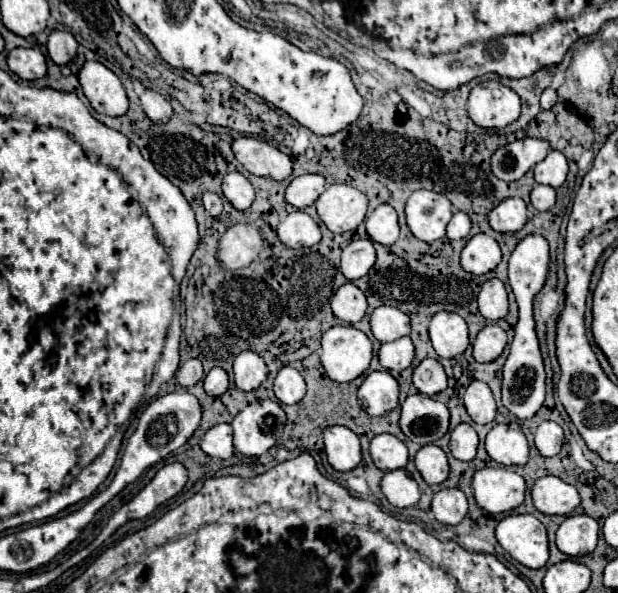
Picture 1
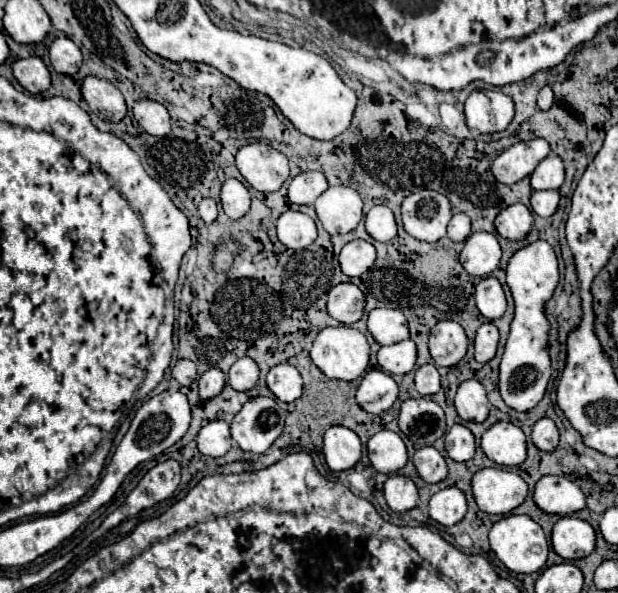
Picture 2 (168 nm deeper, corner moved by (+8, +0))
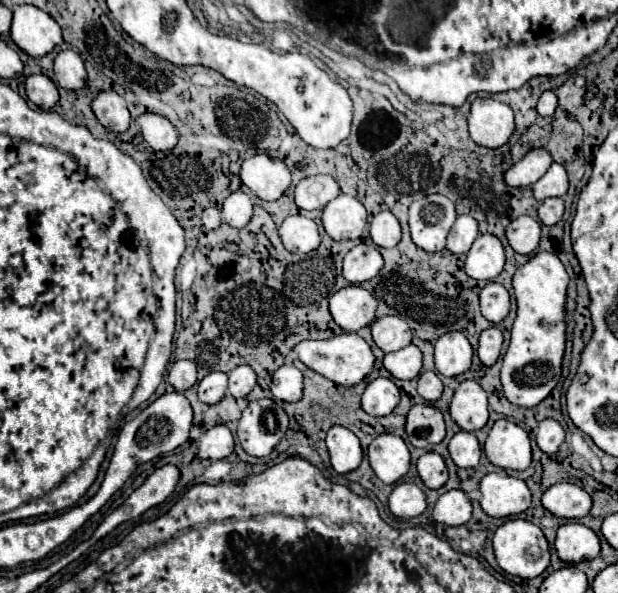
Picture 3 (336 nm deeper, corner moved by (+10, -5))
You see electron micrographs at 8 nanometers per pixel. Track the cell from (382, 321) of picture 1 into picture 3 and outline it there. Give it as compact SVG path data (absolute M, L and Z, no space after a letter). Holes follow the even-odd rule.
M386 315L382 319L376 319L370 325L370 329L372 329L374 343L384 353L398 351L412 341L412 331L408 329L408 323L400 317L394 317L394 315Z

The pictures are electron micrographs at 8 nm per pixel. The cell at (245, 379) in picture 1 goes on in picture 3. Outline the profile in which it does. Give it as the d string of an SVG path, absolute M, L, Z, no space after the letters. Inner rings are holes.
M238 365L236 369L232 369L232 373L228 373L228 381L228 391L236 399L246 397L256 385L256 373L252 373L250 365Z

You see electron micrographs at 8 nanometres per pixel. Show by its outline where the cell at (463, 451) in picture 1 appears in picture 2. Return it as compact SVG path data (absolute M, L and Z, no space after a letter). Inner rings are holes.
M454 424L448 432L446 432L446 452L452 460L456 462L466 462L474 456L476 444L474 444L474 436L472 432L462 426L462 424Z

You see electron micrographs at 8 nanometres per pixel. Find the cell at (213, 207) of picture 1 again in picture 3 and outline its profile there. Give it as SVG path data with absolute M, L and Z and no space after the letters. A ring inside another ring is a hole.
M208 207L204 209L202 213L202 223L206 229L218 229L222 225L222 217L220 217L220 211L216 207Z

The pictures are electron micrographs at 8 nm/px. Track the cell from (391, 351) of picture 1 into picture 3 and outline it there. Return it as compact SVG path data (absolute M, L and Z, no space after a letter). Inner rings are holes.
M408 345L400 351L388 353L384 357L384 367L396 379L414 379L420 375L422 369L422 351L416 345Z

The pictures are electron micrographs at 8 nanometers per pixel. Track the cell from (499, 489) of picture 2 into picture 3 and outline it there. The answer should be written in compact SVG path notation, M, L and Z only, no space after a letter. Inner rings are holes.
M488 473L482 483L482 509L490 517L512 517L520 515L530 507L530 489L522 479L510 477L510 475L498 475L498 473Z

